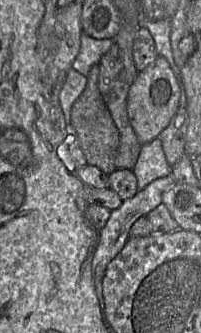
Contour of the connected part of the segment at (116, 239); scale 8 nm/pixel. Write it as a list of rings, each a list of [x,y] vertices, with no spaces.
[[[172,175],[159,178],[151,182],[144,189],[139,190],[132,198],[124,200],[120,207],[111,211],[111,215],[105,226],[99,231],[99,239],[92,260],[92,275],[99,305],[103,312],[103,278],[107,265],[118,255],[123,249],[125,243],[129,239],[129,233],[134,222],[142,216],[148,215],[153,209],[162,203],[163,193],[174,186],[176,181]]]

